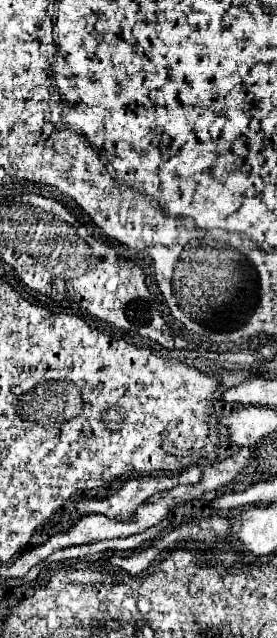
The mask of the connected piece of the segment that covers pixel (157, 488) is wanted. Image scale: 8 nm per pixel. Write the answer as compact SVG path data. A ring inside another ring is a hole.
M188 469L178 477L132 477L120 487L118 493L110 497L80 499L76 503L76 511L80 515L102 513L110 519L130 519L136 507L142 505L150 495L172 489L180 483L194 483L194 473Z

